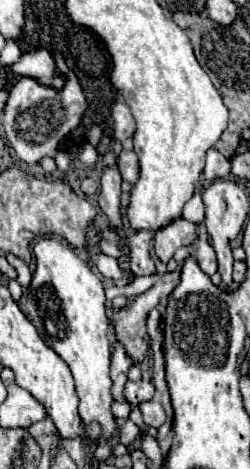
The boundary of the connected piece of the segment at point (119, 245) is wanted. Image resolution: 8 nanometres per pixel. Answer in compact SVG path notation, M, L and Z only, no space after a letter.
M112 228L100 230L98 248L102 254L116 260L126 258L134 276L150 276L156 272L154 260L150 254L154 232L116 232Z

